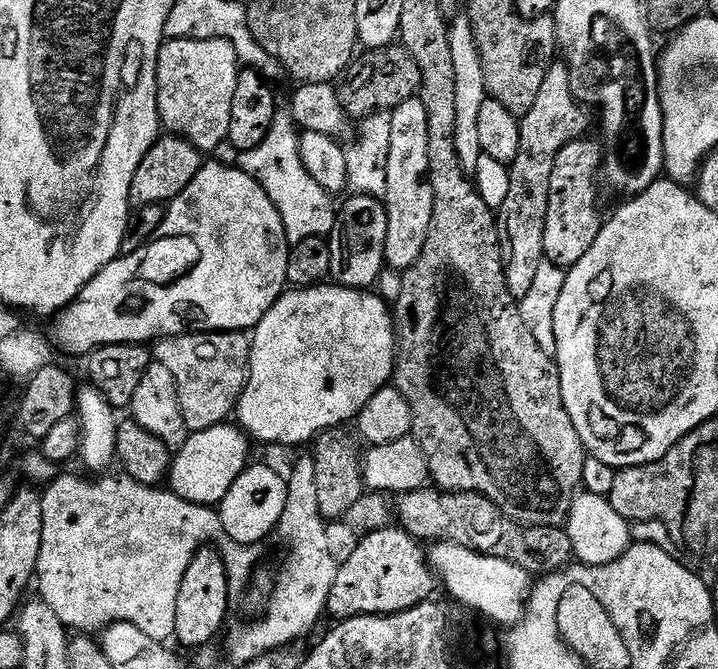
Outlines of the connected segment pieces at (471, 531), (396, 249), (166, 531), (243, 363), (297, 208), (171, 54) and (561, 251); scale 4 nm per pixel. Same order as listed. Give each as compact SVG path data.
M425 486L423 488L419 488L418 490L414 490L413 492L402 492L395 497L394 516L398 521L399 527L403 528L405 532L409 532L410 535L418 541L439 542L442 540L449 540L458 546L466 546L470 550L481 552L487 556L493 556L494 558L506 558L506 562L514 562L514 566L522 566L522 570L526 570L536 578L549 576L552 572L560 572L562 569L569 567L574 560L572 547L570 546L570 538L563 527L547 528L546 526L530 526L529 528L525 528L523 524L514 522L506 514L502 514L502 510L498 510L498 506L494 502L490 502L487 498L485 498L485 496L480 496L476 492L445 492L435 486Z
M419 98L402 102L391 113L389 158L386 168L384 209L388 212L384 262L389 269L403 270L414 266L426 246L430 218L434 214L434 194L428 181L426 158L426 106Z
M60 474L57 475L51 484L43 489L40 497L42 502L42 550L38 550L38 562L36 563L34 580L37 585L40 583L39 599L44 600L46 606L50 606L50 610L54 610L54 614L58 614L58 618L64 623L65 628L75 630L80 634L96 634L107 628L110 624L130 622L130 626L138 626L138 630L142 630L142 634L150 634L150 638L161 642L171 641L174 636L174 610L178 602L178 586L182 586L182 578L186 578L186 570L190 570L190 562L194 558L194 554L199 548L205 547L209 542L216 542L212 540L220 540L218 551L221 558L224 559L224 565L228 571L229 593L233 597L238 595L241 597L244 593L247 593L250 581L253 579L254 573L258 568L256 563L260 560L259 551L261 549L256 546L239 544L230 537L225 536L224 527L220 525L220 513L215 507L207 504L186 502L182 498L178 498L178 494L174 494L171 490L165 490L160 486L142 485L125 474L107 476L92 479L96 481L84 481L79 480L76 476Z
M247 331L242 332L187 332L185 336L166 336L155 341L155 363L166 366L174 378L178 390L178 406L182 406L182 418L189 433L210 430L225 423L235 413L236 403L248 381L252 342Z
M277 114L270 126L270 134L266 134L266 138L262 138L254 150L239 153L238 159L238 167L250 174L250 178L254 178L258 186L266 190L270 202L274 202L289 245L296 245L306 238L328 238L331 232L333 235L338 224L337 205L332 205L333 197L330 193L322 190L322 186L310 178L300 153L300 132L291 115Z
M165 39L158 54L156 101L161 125L171 135L189 140L201 154L227 141L230 110L242 65L228 40Z
M581 138L570 142L558 154L558 162L554 162L554 174L550 178L550 206L546 206L546 230L544 231L544 259L550 261L554 266L565 270L573 268L586 250L594 246L594 238L598 238L602 227L602 216L600 220L600 196L596 193L596 176L602 172L602 148L595 139Z

